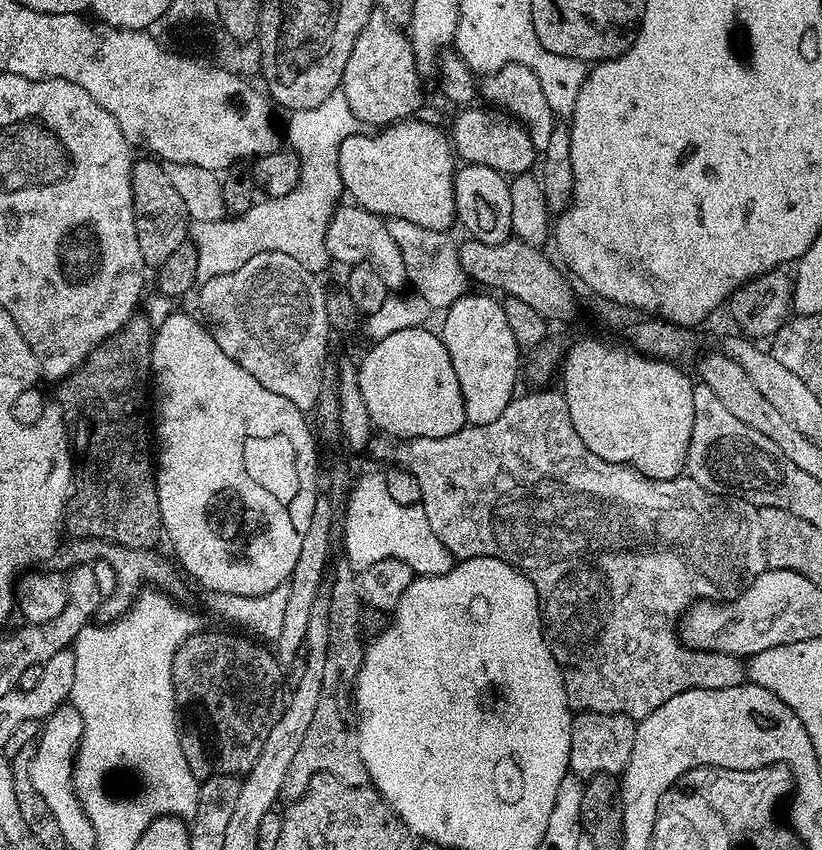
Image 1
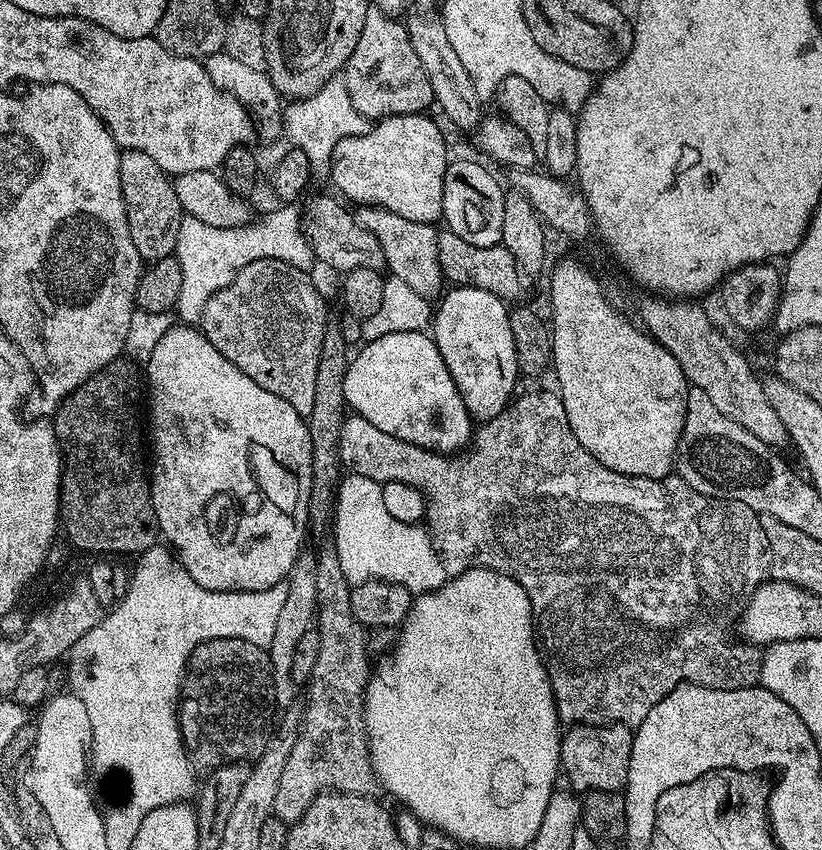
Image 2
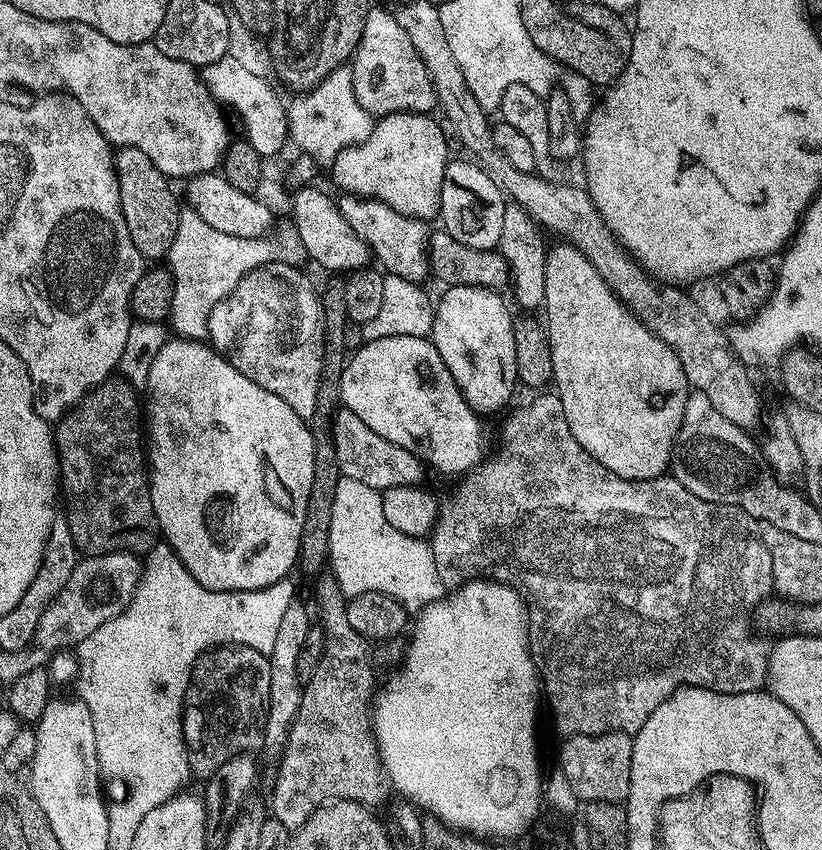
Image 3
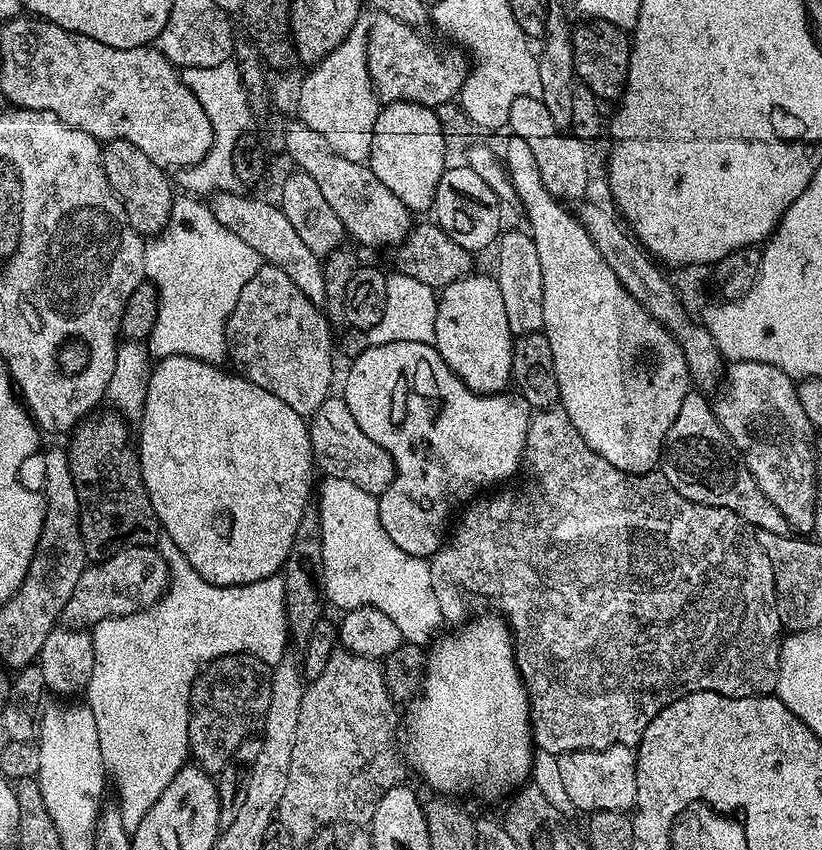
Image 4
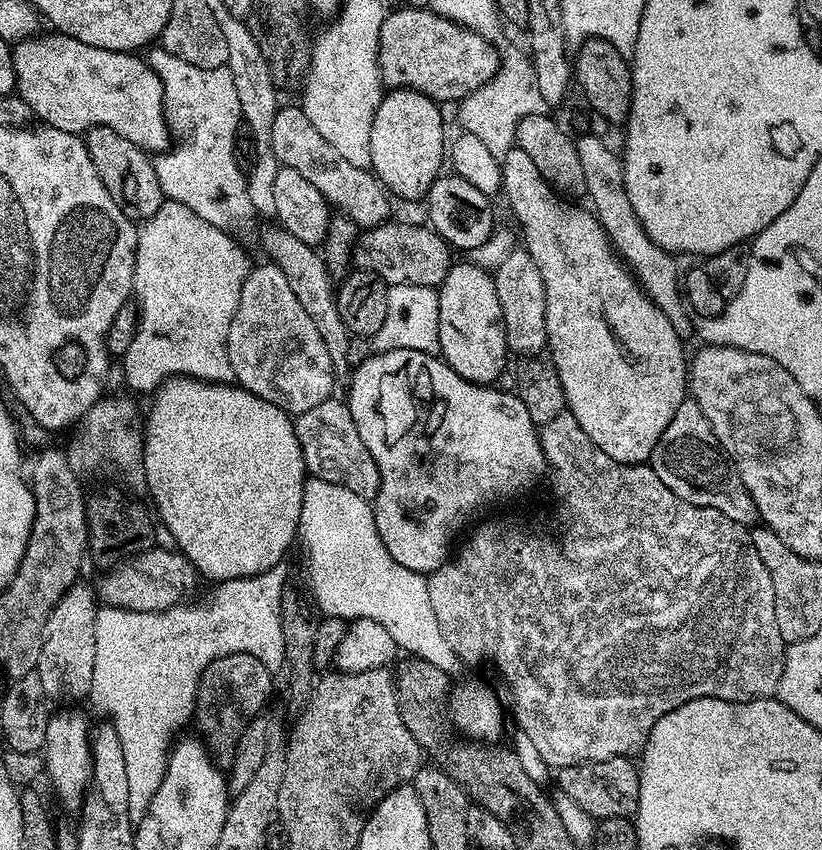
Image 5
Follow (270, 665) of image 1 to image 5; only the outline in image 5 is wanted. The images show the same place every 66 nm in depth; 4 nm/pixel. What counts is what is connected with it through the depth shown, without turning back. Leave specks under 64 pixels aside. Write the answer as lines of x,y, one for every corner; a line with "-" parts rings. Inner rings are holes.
235,652
226,658
218,658
206,666
198,686
194,689
194,725
199,739
204,741
213,761
221,769
231,768
235,748
243,731
253,719
264,711
264,703
272,692
273,673
258,658
245,652

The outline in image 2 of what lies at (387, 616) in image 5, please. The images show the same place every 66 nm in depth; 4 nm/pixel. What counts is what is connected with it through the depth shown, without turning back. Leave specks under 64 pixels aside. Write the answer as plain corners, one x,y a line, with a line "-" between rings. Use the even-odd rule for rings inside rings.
348,474
341,479
330,532
333,537
336,535
334,543
342,574
352,586
385,580
399,584
411,594
436,591
446,583
446,577
427,527
398,522
382,502
381,487
365,476

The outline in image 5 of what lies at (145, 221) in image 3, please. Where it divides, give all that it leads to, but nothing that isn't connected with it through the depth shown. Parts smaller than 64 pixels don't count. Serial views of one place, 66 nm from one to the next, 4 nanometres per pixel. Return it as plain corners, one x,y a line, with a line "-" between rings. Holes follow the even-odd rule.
90,128
83,141
88,148
90,162
94,162
94,170
98,170
98,178
102,178
102,186
110,190
110,198
118,202
122,214
134,222
143,222
164,205
166,197
162,186
158,186
153,157
144,149
134,146
130,138
122,138
122,134
116,134
109,128

